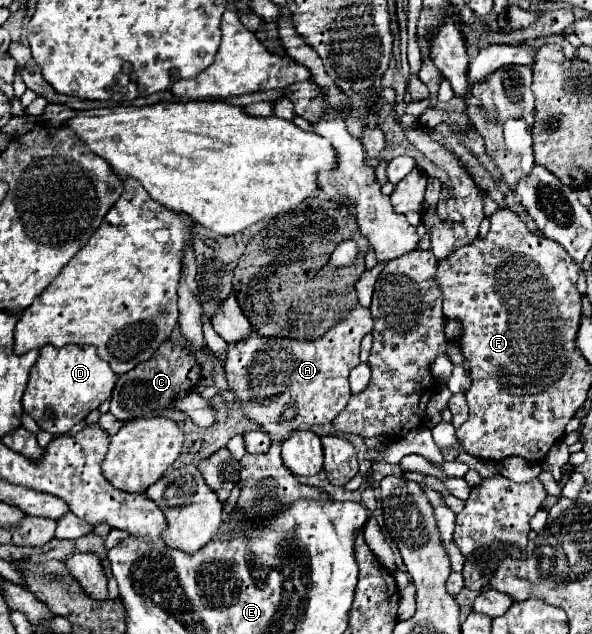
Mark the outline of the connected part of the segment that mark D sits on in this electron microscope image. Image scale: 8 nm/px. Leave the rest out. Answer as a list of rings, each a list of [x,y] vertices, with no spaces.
[[[44,346],[40,348],[38,360],[30,368],[22,406],[24,412],[36,420],[40,430],[62,436],[70,432],[78,422],[82,422],[102,402],[106,402],[114,384],[114,370],[96,354],[94,346]]]

